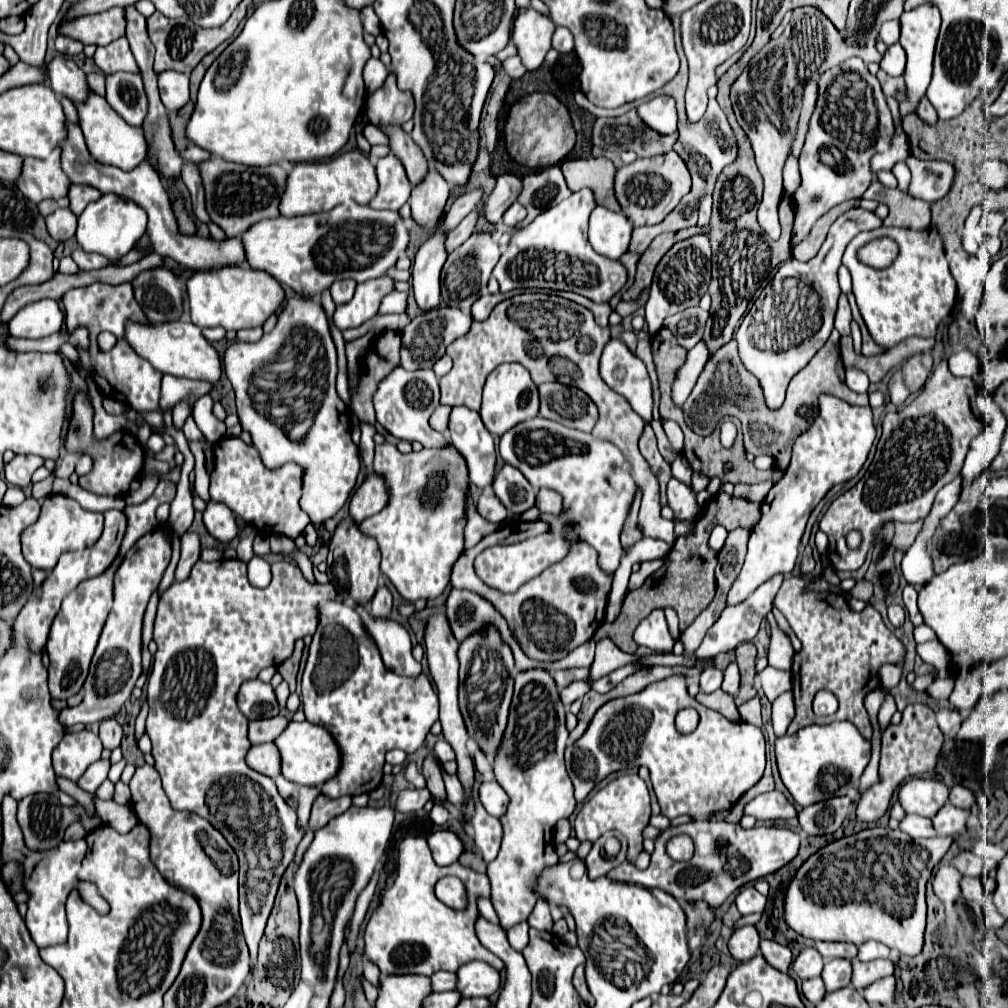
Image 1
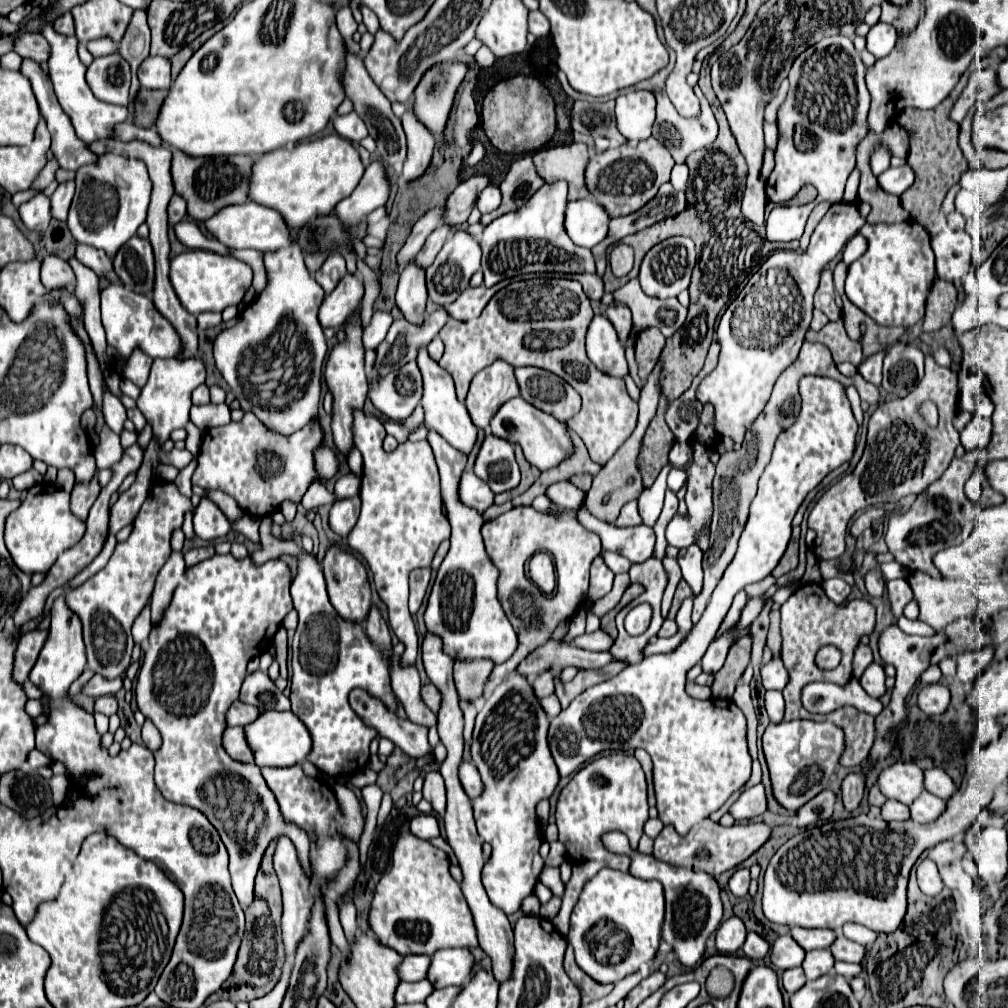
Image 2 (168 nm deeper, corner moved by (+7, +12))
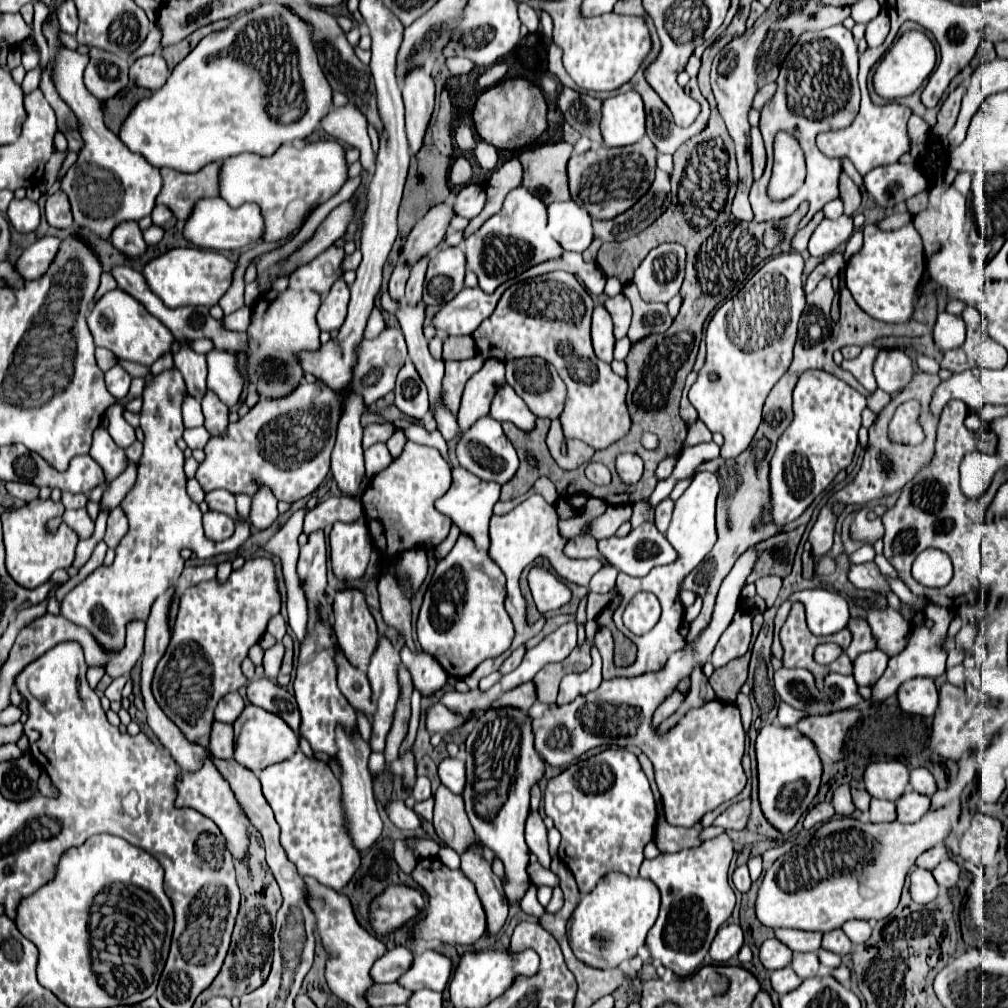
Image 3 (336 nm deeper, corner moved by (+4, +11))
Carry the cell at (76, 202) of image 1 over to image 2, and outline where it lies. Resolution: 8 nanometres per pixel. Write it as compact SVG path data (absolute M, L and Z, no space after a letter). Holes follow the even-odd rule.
M64 182L56 188L56 192L50 196L50 212L56 220L66 220L70 202L74 196L74 182Z

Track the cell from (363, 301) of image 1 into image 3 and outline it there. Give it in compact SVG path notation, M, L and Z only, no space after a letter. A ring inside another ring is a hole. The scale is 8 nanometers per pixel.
M339 279L323 299L321 309L317 313L317 323L321 331L333 331L343 325L347 315L347 303L349 303L349 287L343 279Z

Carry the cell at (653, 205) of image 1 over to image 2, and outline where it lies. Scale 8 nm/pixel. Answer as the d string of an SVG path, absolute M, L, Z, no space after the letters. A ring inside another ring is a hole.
M650 136L648 140L638 142L636 146L622 144L618 148L608 148L600 154L590 156L588 168L584 170L584 182L588 184L590 196L602 208L606 208L608 216L618 218L632 214L640 210L646 202L650 202L656 196L660 184L670 180L672 166L674 160L664 148L664 144L660 144L656 138Z

